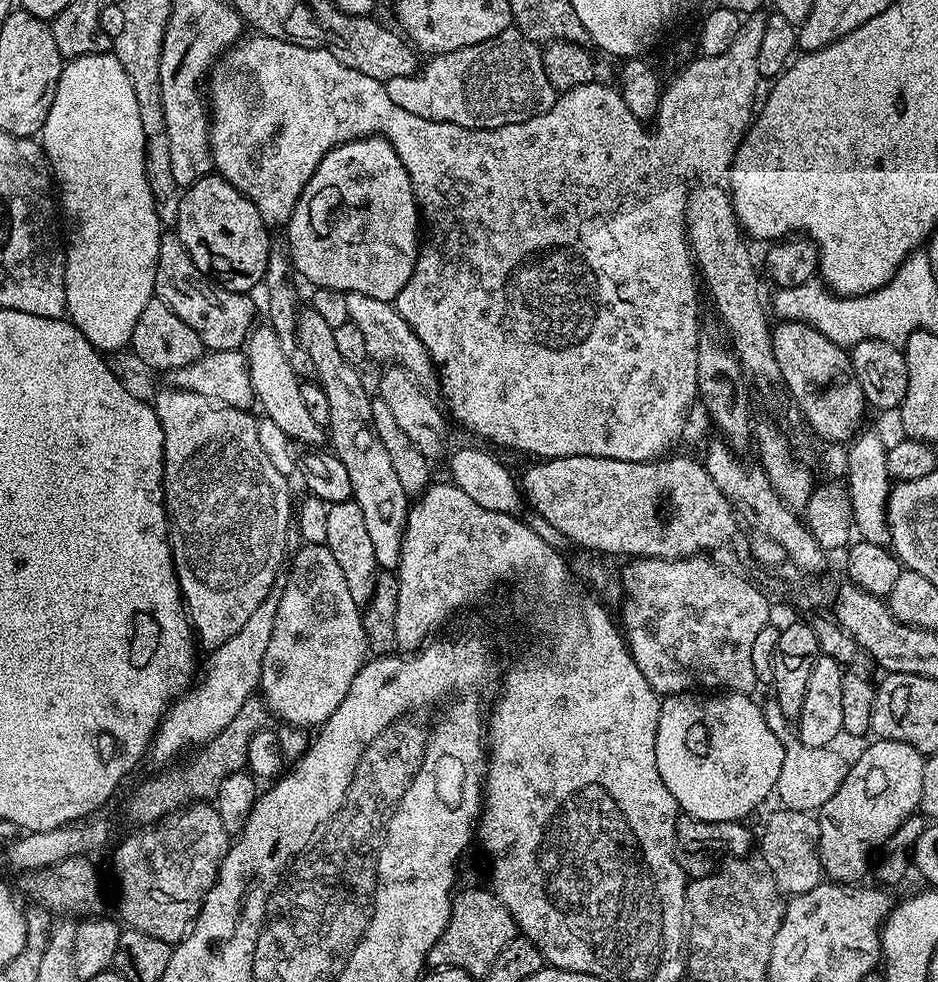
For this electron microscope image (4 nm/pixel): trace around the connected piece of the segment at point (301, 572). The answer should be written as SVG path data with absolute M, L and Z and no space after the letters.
M327 544L300 546L292 566L289 570L287 567L283 581L282 602L278 602L278 618L274 618L274 634L270 634L270 646L266 650L266 658L262 658L259 691L275 719L277 716L284 720L280 722L285 725L301 730L315 729L325 724L330 714L342 706L342 698L346 690L350 690L350 682L354 682L358 670L362 670L369 659L362 608L354 602L354 598L350 598L346 577L342 575L338 561L334 559L334 554L330 554Z

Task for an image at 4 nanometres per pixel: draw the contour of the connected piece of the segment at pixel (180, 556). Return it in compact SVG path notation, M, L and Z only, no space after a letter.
M172 388L168 392L160 392L154 399L154 407L158 414L158 422L162 426L164 439L164 509L168 515L168 541L172 544L172 561L176 567L176 577L180 583L180 594L187 611L195 639L199 647L211 650L222 646L226 638L234 638L238 630L262 606L262 598L270 594L272 584L281 575L280 563L284 560L284 551L288 548L288 524L294 520L294 500L288 493L289 477L278 474L278 469L270 458L266 458L266 450L262 450L262 442L258 442L257 417L251 411L242 408L231 408L225 404L206 398L202 394L194 394L190 390Z

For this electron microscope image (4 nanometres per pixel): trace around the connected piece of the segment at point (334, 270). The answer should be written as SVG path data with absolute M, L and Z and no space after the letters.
M363 136L361 140L352 140L349 144L340 144L336 148L331 148L326 154L326 158L322 158L322 162L318 162L310 182L306 182L306 186L294 206L292 216L287 222L288 244L286 243L286 251L292 261L293 269L299 275L301 272L316 288L333 288L342 293L370 294L370 298L392 302L395 301L396 296L402 290L402 286L406 286L406 282L410 282L410 278L416 269L416 254L418 251L416 231L421 231L421 228L422 221L420 210L416 207L416 193L412 190L412 179L406 170L406 166L402 166L402 158L398 158L398 154L394 154L394 146L390 146L390 142L385 140L384 137Z

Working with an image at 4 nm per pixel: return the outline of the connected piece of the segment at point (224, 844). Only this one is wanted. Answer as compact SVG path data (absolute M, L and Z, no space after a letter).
M193 802L186 808L179 809L171 819L165 818L151 826L141 827L133 836L128 836L116 848L112 856L112 872L116 875L116 908L120 911L119 919L127 927L150 934L170 945L177 945L188 935L192 923L204 905L204 899L216 874L220 871L220 861L228 853L230 834L222 826L215 803Z

